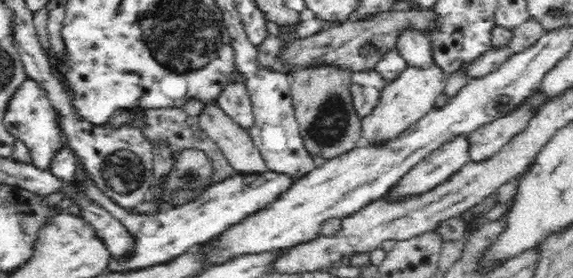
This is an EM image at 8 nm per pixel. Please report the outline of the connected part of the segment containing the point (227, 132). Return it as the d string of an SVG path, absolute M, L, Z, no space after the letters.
M217 101L206 103L196 119L236 173L252 174L269 170L250 137L249 129L241 127L230 118Z

